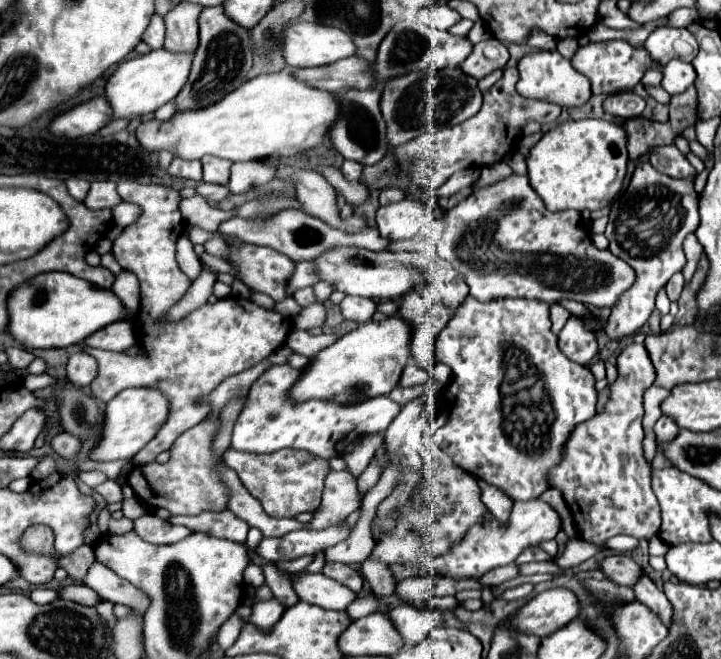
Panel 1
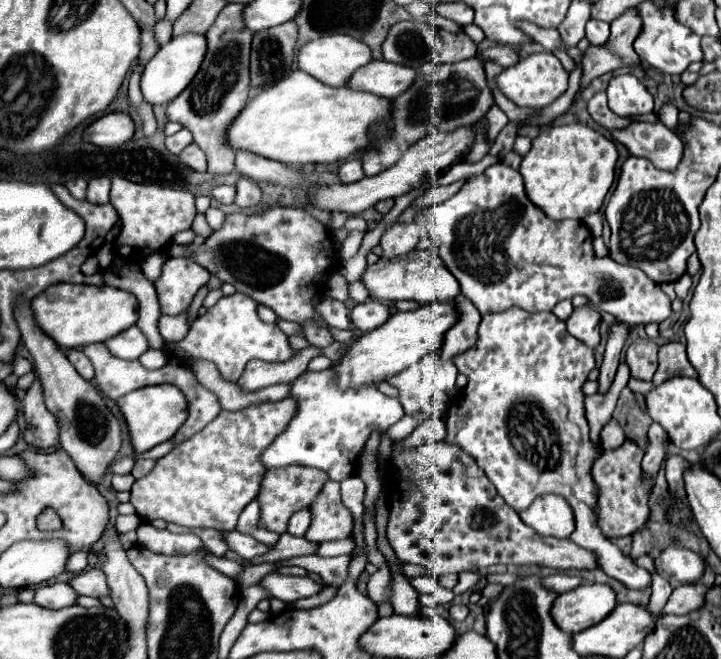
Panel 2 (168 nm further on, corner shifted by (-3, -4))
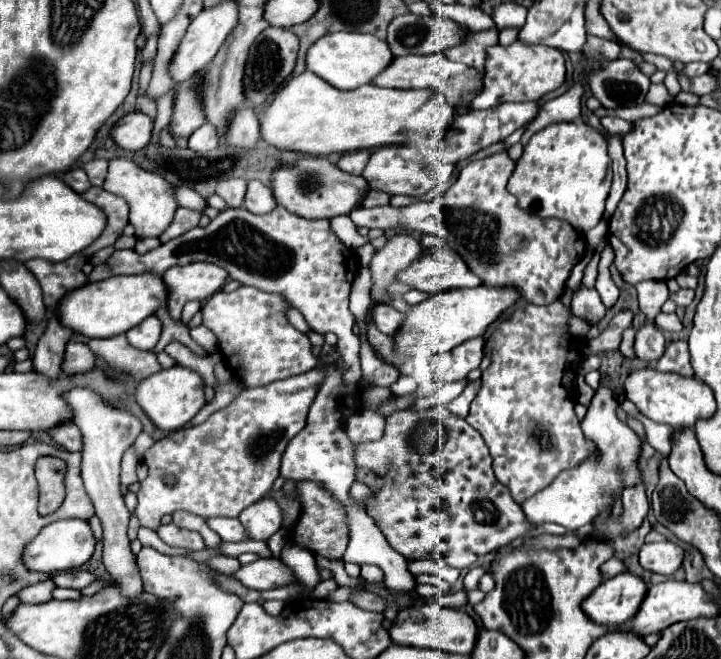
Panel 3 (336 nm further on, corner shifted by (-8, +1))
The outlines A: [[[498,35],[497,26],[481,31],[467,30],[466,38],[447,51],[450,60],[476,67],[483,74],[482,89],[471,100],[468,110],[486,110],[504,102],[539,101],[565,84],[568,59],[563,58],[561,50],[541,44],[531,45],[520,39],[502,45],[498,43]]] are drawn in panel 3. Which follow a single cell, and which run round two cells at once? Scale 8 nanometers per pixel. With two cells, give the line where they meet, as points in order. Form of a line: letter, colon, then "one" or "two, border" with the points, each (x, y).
A: two, border (497, 43), (495, 42), (485, 49), (483, 73)

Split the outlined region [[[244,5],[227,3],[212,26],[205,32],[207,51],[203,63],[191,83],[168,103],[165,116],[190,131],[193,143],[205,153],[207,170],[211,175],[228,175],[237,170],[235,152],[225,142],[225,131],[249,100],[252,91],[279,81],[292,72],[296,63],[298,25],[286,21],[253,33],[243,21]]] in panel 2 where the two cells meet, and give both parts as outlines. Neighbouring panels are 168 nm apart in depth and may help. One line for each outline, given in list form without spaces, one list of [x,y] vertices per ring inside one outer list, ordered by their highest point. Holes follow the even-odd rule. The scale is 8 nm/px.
[[[227,3],[220,10],[212,26],[205,32],[207,41],[207,51],[205,52],[203,63],[191,83],[177,95],[176,99],[168,103],[165,116],[167,120],[177,122],[190,131],[193,135],[193,143],[200,147],[205,153],[207,161],[207,170],[211,175],[228,175],[237,170],[235,166],[235,152],[225,142],[225,131],[229,123],[232,123],[236,118],[236,114],[242,111],[249,100],[252,91],[250,77],[250,56],[251,56],[251,41],[253,32],[246,28],[243,21],[244,5],[239,3]]]
[[[293,20],[253,33],[249,67],[252,89],[274,84],[292,72],[297,35],[298,25]]]

